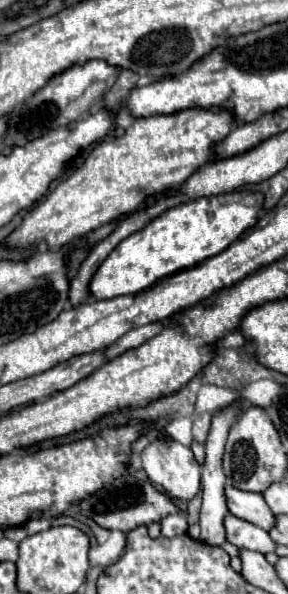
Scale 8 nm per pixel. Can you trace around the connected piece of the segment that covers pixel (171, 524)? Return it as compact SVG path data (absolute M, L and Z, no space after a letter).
M172 513L166 515L162 521L162 535L164 537L176 537L176 535L184 535L186 533L186 517L180 513Z

